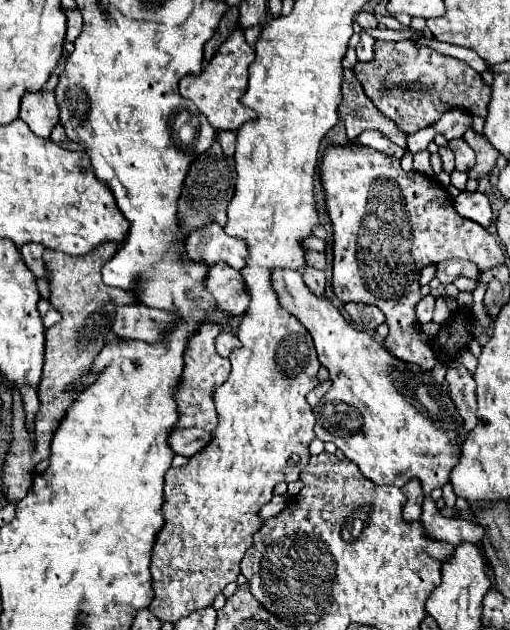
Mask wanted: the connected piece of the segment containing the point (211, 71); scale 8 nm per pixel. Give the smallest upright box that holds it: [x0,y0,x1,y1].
[179,29,255,131]

